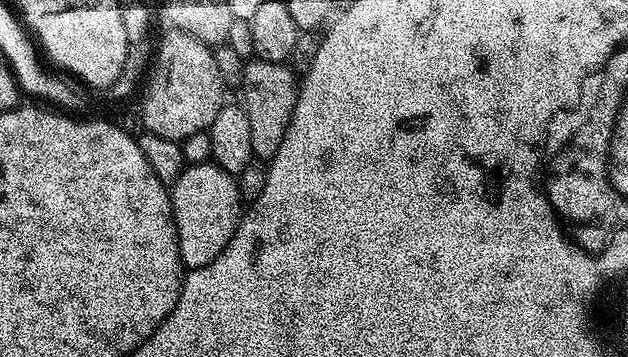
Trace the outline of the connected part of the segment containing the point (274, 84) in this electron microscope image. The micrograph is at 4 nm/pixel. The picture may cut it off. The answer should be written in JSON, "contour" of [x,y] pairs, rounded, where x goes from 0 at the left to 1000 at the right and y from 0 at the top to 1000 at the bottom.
{"contour":[[[401,162],[387,188],[385,255],[384,283],[396,328],[401,431],[411,448],[428,451],[452,392],[454,364],[459,361],[470,303],[475,266],[471,213],[455,179]]]}

